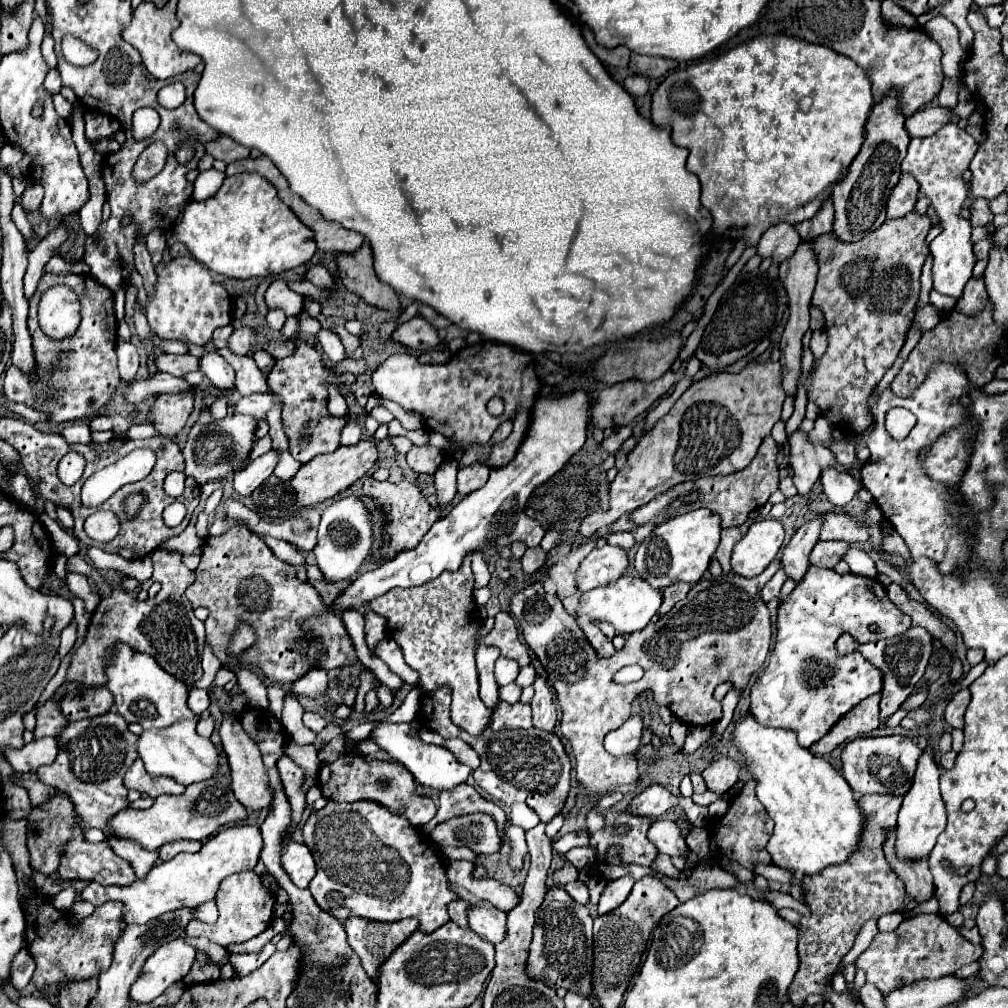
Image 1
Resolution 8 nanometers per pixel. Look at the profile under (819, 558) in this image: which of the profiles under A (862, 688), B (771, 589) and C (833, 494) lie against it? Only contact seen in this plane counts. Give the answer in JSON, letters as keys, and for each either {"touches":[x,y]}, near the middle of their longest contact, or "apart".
{"A":{"touches":[820,567]},"B":"apart","C":"apart"}

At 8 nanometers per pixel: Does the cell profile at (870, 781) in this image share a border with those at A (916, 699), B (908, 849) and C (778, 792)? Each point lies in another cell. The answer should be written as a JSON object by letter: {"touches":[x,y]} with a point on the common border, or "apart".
{"A":"apart","B":{"touches":[914,774]},"C":{"touches":[846,780]}}

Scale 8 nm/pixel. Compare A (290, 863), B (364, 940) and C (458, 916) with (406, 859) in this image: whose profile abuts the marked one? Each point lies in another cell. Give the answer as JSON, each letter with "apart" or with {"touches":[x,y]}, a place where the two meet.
{"A":{"touches":[313,860]},"B":{"touches":[383,920]},"C":{"touches":[447,909]}}

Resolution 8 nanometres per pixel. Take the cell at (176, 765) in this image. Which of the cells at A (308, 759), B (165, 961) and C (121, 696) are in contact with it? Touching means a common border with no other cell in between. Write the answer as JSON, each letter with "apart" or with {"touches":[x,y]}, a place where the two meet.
{"A":"apart","B":"apart","C":{"touches":[171,725]}}

